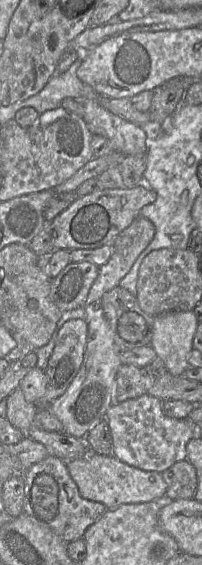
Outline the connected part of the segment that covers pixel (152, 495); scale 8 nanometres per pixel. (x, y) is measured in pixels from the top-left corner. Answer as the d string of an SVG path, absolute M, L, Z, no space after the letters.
M91 451L84 457L65 462L80 495L84 499L102 503L107 509L124 504L165 500L167 485L159 472L144 471L120 461L113 455L99 455Z

